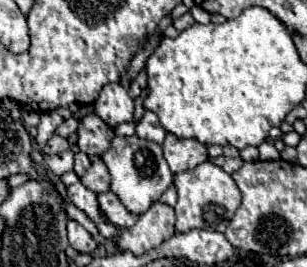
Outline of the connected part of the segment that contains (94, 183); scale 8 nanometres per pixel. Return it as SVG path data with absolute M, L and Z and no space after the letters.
M101 159L95 161L95 163L85 171L85 175L81 175L79 179L81 179L81 183L83 183L85 187L89 187L89 191L93 191L93 193L109 191L111 179L109 179L109 171L107 171L107 167L105 167L105 163L103 163Z

